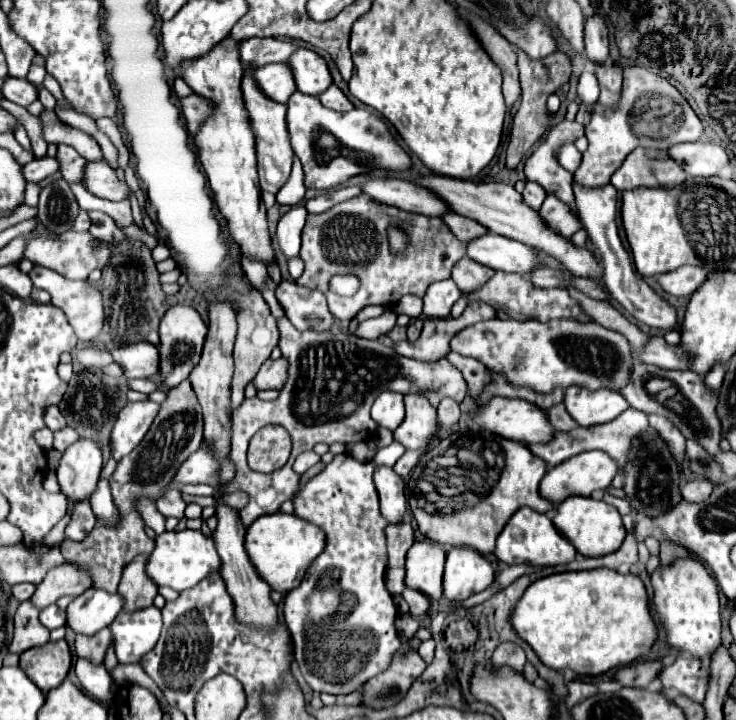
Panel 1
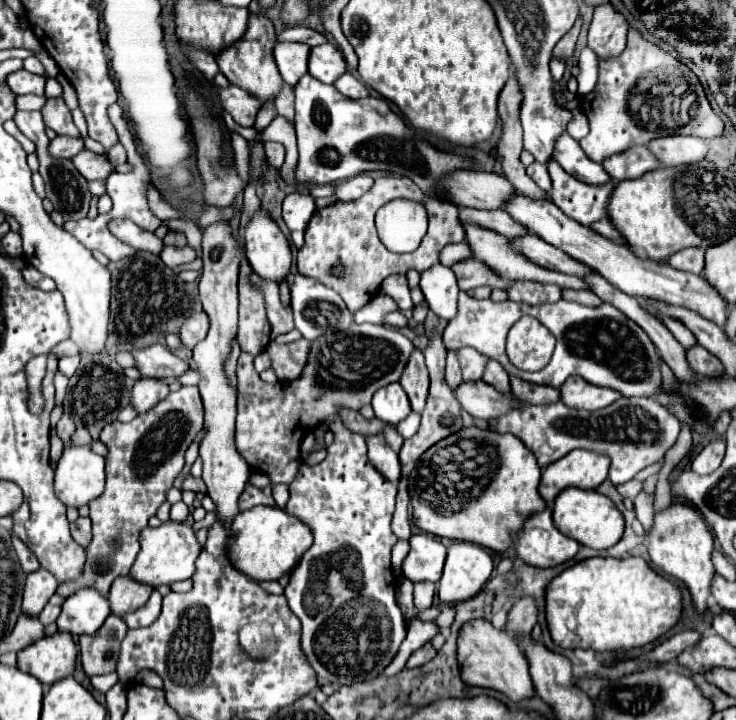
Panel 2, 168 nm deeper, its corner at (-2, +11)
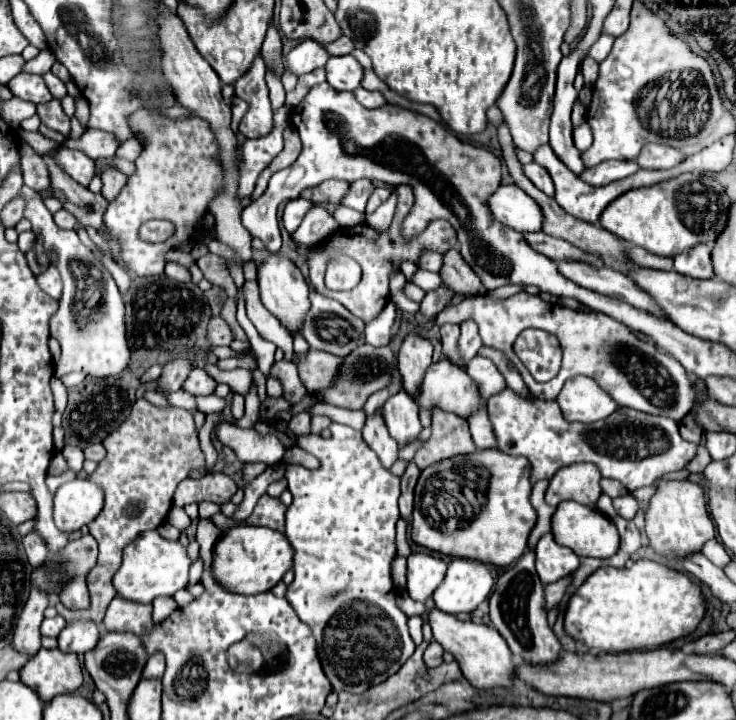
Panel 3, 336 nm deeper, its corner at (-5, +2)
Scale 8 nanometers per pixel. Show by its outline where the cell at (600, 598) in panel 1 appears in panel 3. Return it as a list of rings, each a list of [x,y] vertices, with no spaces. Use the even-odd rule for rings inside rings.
[[[638,560],[632,568],[604,566],[590,574],[572,594],[564,612],[564,630],[574,642],[604,652],[632,652],[660,648],[690,634],[704,618],[700,588],[672,568],[652,560]]]

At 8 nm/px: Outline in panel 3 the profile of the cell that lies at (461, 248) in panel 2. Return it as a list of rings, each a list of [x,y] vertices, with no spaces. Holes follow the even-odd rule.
[[[426,252],[426,256],[420,260],[422,264],[422,268],[426,268],[426,270],[430,270],[430,272],[440,272],[440,268],[442,268],[442,256],[440,254],[436,254],[436,252]]]

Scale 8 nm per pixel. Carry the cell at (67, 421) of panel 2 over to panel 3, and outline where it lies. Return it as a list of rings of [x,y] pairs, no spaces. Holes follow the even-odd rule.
[[[66,444],[64,450],[62,450],[62,454],[64,454],[64,458],[66,458],[66,462],[68,462],[68,466],[70,466],[72,470],[76,470],[76,472],[82,470],[84,452],[82,452],[78,446],[70,446],[70,444]]]

